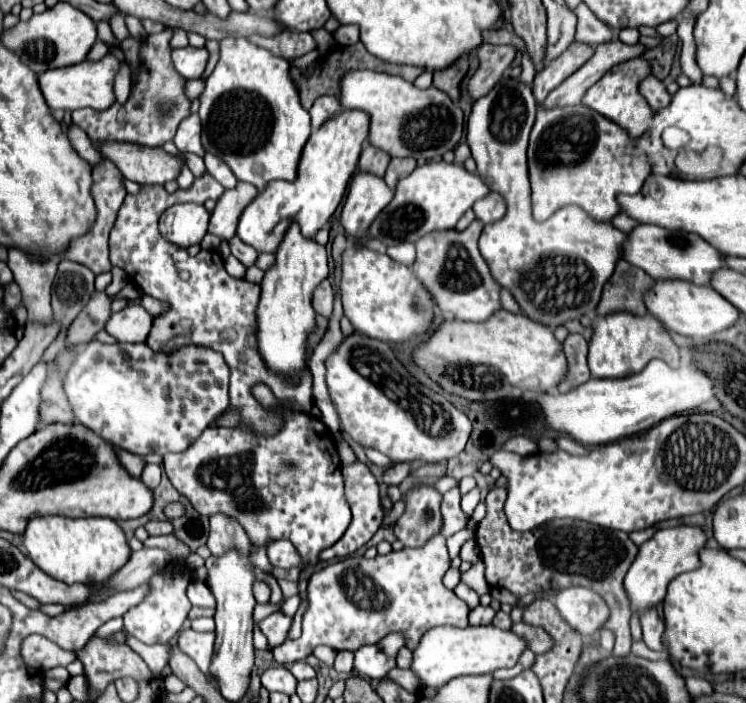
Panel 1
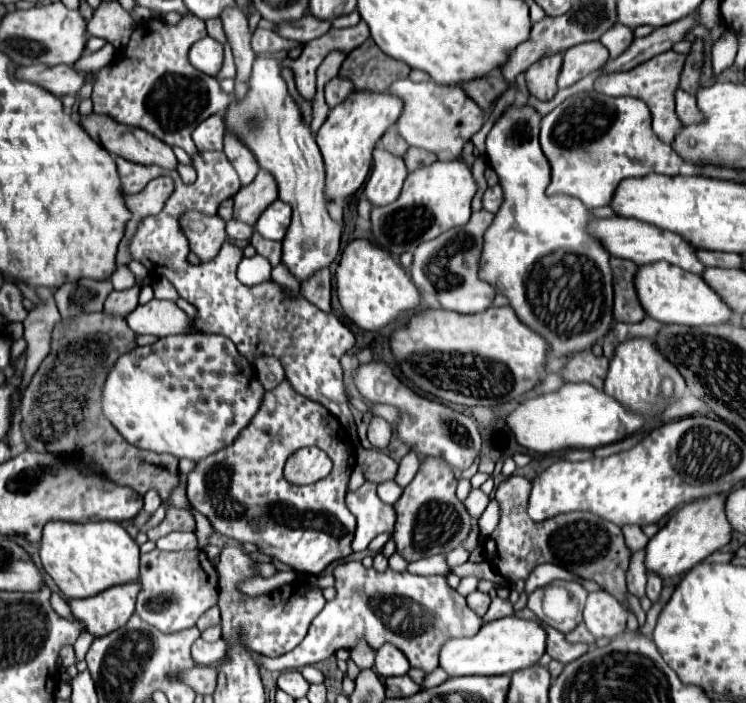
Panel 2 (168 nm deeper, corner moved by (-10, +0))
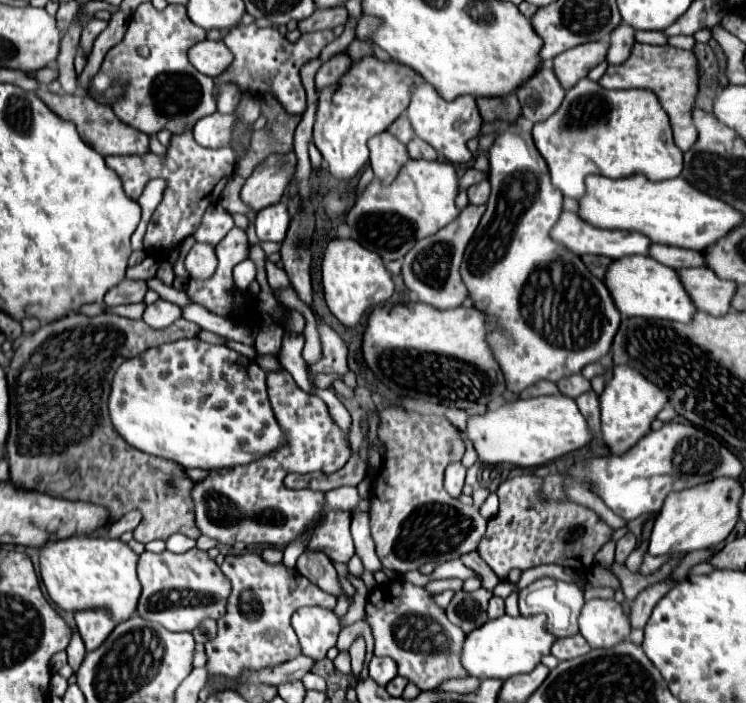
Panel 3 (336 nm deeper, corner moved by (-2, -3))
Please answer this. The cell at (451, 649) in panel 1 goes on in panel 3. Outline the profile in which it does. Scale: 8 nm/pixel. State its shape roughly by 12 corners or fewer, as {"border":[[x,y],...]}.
{"border":[[504,614],[468,634],[470,676],[534,670],[558,638],[546,616]]}

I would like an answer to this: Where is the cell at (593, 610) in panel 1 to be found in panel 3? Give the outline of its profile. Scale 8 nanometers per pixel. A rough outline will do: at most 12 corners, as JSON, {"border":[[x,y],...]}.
{"border":[[590,600],[578,618],[592,648],[626,640],[632,626],[616,600]]}

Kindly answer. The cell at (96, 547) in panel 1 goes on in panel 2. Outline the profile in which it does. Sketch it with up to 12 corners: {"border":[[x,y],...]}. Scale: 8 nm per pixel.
{"border":[[114,521],[46,523],[44,571],[64,597],[138,579],[138,543]]}

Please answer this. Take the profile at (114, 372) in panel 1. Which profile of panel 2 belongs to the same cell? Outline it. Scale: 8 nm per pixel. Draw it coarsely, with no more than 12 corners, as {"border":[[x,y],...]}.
{"border":[[222,335],[120,355],[102,413],[134,447],[198,461],[258,411]]}

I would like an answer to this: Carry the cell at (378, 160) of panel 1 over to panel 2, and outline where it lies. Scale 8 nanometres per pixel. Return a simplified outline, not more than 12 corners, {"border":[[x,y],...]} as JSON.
{"border":[[392,127],[384,133],[384,151],[402,157],[408,149]]}

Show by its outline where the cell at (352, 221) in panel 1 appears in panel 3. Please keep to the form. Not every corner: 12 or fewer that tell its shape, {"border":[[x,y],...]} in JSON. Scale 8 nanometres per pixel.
{"border":[[388,130],[368,142],[374,176],[392,182],[410,158]]}

